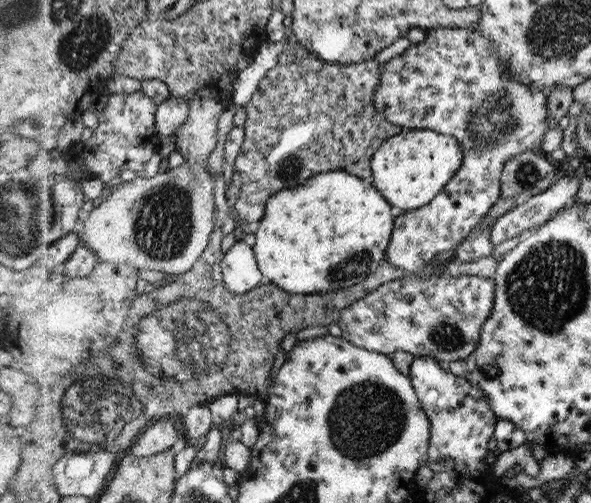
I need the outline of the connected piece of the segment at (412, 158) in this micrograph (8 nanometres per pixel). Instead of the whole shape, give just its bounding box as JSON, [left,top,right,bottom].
[372,129,464,212]

